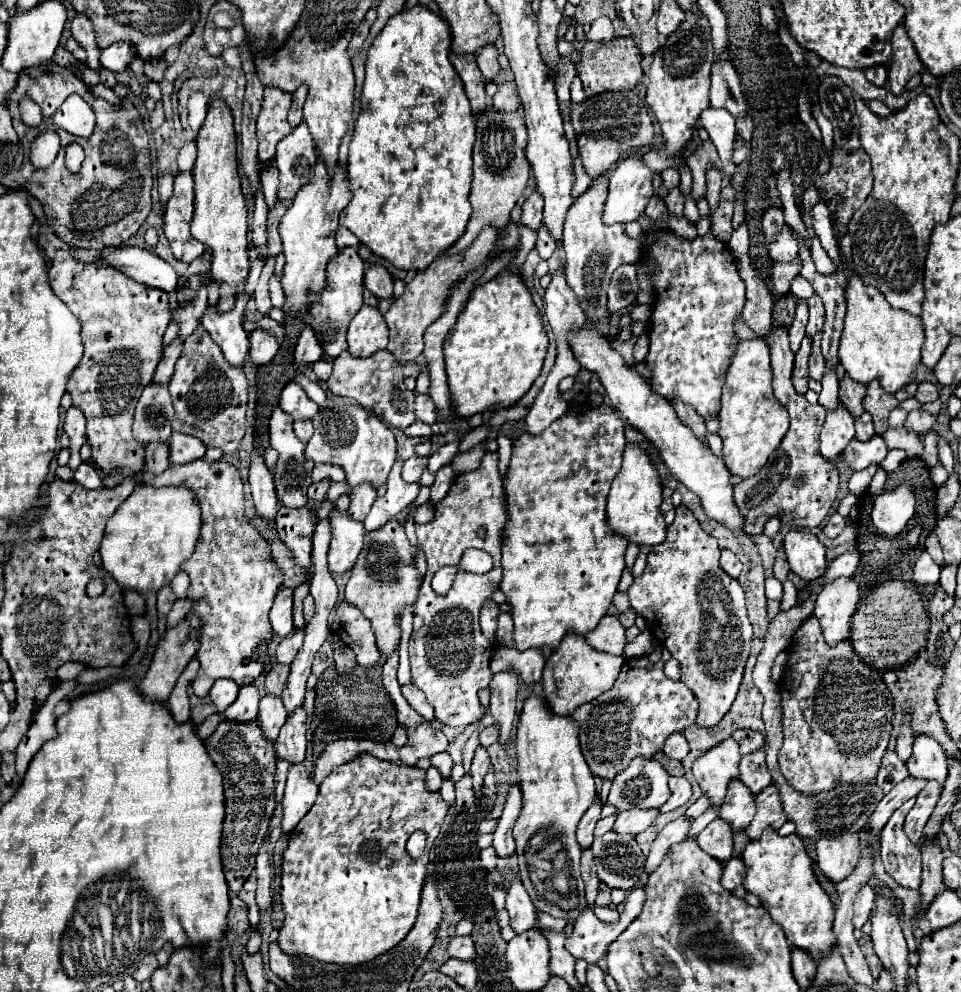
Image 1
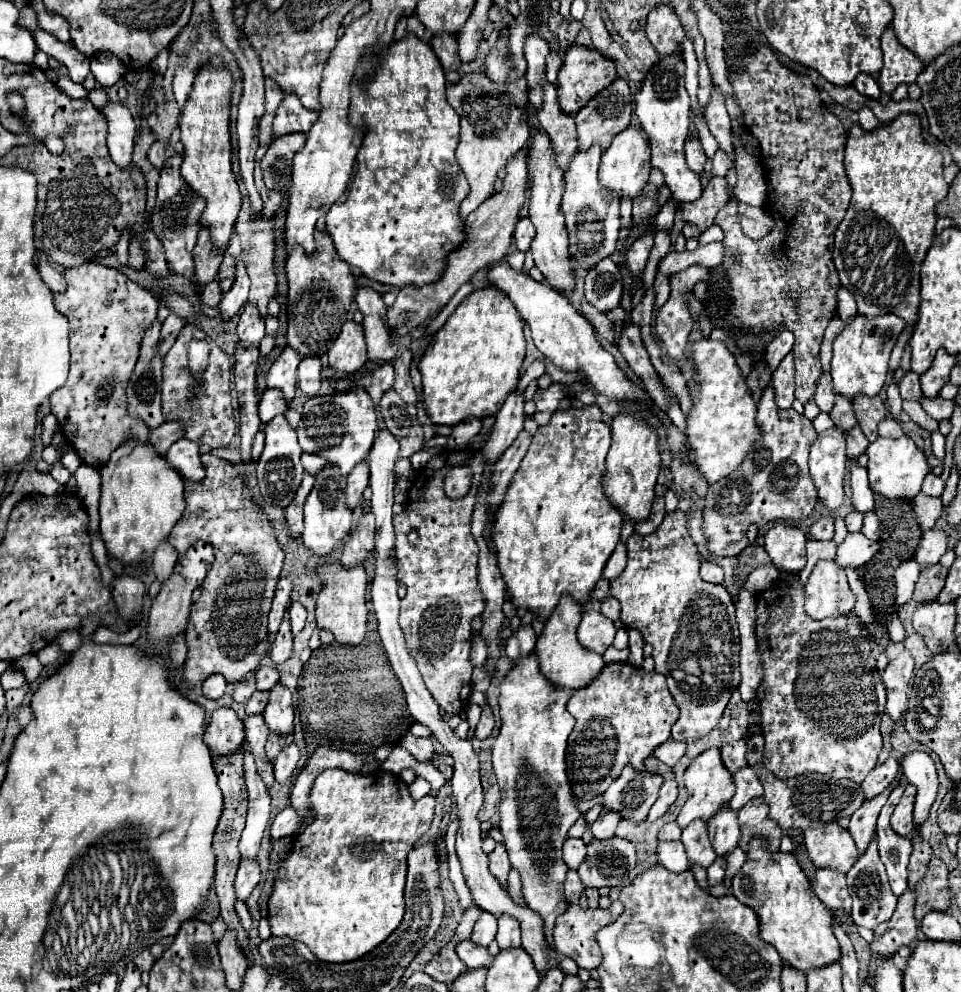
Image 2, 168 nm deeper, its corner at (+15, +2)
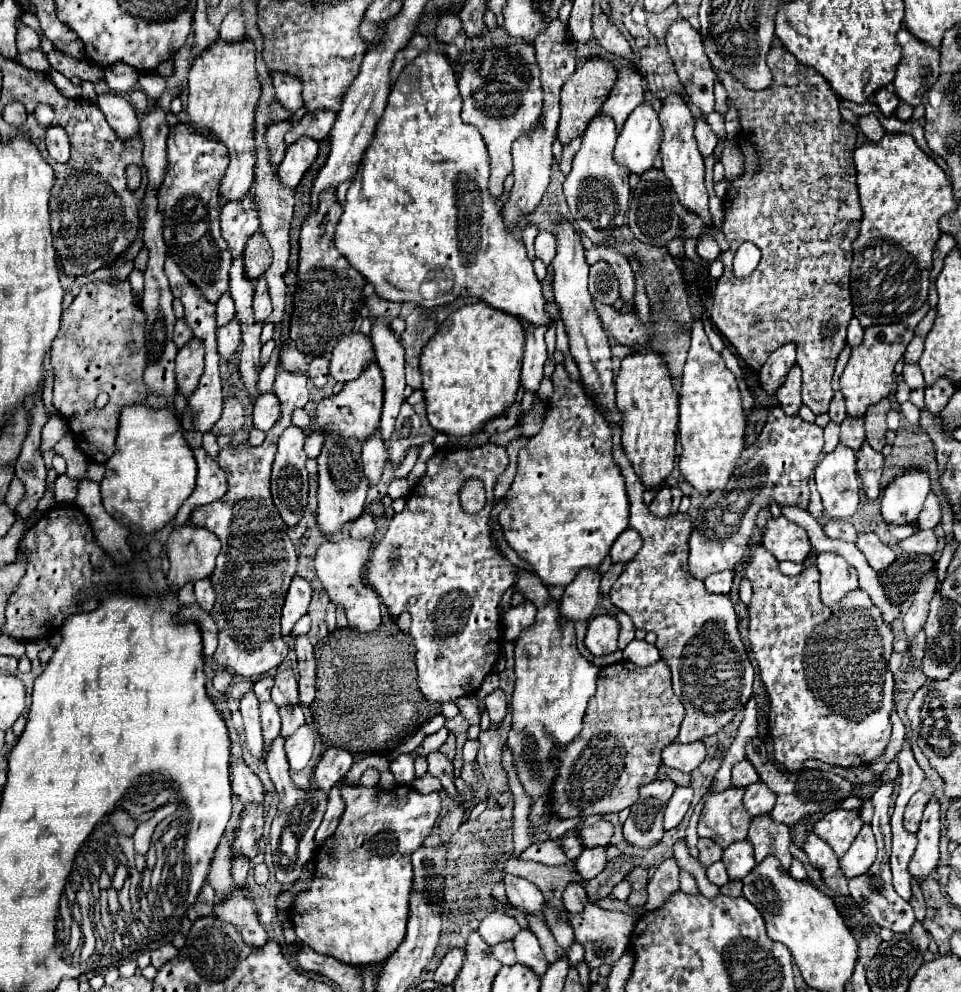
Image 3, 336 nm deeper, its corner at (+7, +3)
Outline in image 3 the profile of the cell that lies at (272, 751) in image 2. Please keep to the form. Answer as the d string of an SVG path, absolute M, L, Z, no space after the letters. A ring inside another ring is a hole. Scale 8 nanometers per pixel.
M295 704L295 708L281 708L281 720L283 720L283 726L281 726L281 736L289 736L291 732L295 732L295 728L299 728L305 718L303 718L303 708L301 704Z

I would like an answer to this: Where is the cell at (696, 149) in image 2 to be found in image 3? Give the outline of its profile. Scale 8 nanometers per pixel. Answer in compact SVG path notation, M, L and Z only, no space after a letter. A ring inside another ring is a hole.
M705 118L695 120L695 138L699 144L699 152L703 156L713 154L713 150L717 146L717 134L711 130L711 126L705 122Z

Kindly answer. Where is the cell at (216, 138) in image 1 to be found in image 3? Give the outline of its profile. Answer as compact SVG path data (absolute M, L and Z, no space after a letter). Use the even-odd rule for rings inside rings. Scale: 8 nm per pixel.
M217 38L199 56L195 56L189 78L187 78L189 102L187 114L191 126L197 130L207 130L211 138L223 142L229 148L229 168L221 180L221 196L231 200L241 200L253 182L255 170L255 110L261 96L261 82L255 70L255 44L249 38L237 42L225 42Z

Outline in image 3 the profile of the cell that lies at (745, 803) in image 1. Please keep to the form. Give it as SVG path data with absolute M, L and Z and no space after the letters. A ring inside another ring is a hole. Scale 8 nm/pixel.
M735 842L723 852L723 864L727 868L729 880L743 880L747 872L755 868L755 858L753 858L753 846L745 842Z

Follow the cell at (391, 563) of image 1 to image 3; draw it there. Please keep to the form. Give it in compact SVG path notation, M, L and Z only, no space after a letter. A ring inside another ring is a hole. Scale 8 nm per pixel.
M363 512L353 524L351 524L351 538L357 538L357 540L361 540L361 538L367 538L367 536L371 536L373 532L375 532L375 520L373 520L373 516L369 514L369 512Z

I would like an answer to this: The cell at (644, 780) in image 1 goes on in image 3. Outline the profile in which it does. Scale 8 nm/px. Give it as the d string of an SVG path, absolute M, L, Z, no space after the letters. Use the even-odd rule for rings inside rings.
M655 780L641 786L637 804L631 806L631 814L623 826L623 838L631 846L649 850L663 838L663 812L673 796L675 784L671 780Z

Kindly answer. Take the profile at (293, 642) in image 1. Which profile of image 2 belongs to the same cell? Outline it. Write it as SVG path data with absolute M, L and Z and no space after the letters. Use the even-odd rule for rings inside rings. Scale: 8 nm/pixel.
M263 665L257 669L255 677L257 677L257 689L271 689L271 685L279 679L279 673L271 665Z

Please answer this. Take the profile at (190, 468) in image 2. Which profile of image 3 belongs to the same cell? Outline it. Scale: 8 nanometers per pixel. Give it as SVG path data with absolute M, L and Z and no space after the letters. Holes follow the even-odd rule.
M193 448L193 454L197 460L197 486L195 486L193 494L189 496L189 500L185 500L185 504L177 512L177 516L175 516L177 526L181 526L181 524L185 524L185 520L189 520L189 512L193 512L193 508L211 504L211 502L223 498L227 492L227 476L219 468L219 464L215 460L211 460L203 448Z

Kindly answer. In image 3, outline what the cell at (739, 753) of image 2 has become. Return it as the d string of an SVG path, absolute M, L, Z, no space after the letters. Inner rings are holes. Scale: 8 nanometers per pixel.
M741 760L733 766L733 786L735 788L747 788L749 784L759 782L759 776L755 768L749 764L749 760Z

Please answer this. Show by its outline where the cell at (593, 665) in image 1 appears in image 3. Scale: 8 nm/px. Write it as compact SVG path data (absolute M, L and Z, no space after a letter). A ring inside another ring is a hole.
M581 572L561 598L561 614L573 622L587 622L599 602L599 572Z

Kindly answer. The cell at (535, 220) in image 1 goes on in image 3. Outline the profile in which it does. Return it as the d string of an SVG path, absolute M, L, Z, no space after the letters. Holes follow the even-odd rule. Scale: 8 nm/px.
M541 230L535 238L535 252L537 252L537 258L543 260L545 266L549 266L553 262L553 256L557 254L557 238Z

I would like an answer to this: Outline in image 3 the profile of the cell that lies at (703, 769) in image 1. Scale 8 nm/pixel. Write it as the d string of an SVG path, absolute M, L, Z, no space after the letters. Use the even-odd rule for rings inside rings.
M729 788L719 794L709 794L699 820L699 836L709 838L721 848L727 848L735 840L747 840L751 824L749 812L743 806L741 788Z

